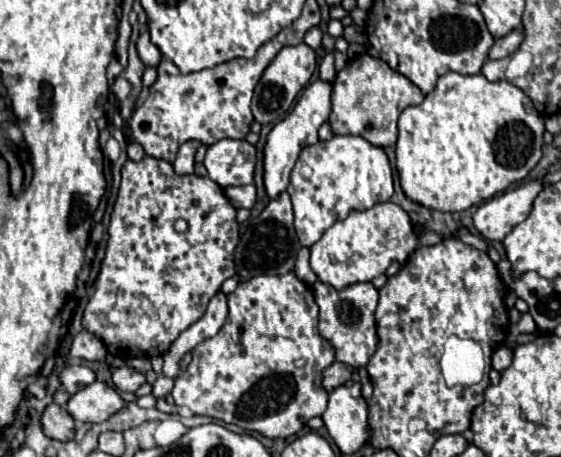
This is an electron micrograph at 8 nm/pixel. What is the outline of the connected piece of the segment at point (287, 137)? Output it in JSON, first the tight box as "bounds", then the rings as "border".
{"bounds":[265,79,331,199],"border":[[[317,79],[311,85],[307,85],[295,109],[271,129],[271,133],[267,135],[267,145],[265,145],[265,189],[271,199],[275,199],[281,191],[287,189],[289,173],[301,149],[319,141],[317,131],[329,119],[329,113],[331,113],[331,83]]]}

